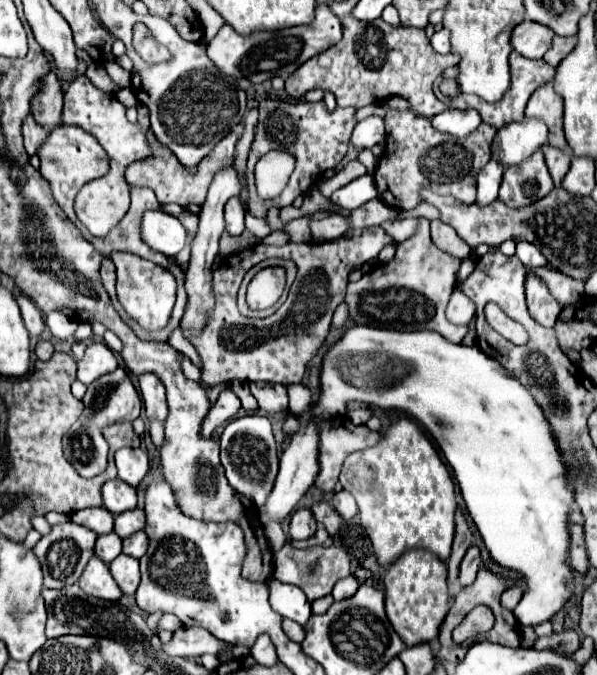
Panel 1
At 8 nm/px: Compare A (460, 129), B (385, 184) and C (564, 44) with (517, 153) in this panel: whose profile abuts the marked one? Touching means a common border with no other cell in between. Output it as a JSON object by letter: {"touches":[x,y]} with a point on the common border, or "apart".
{"A":"apart","B":{"touches":[491,144]},"C":"apart"}

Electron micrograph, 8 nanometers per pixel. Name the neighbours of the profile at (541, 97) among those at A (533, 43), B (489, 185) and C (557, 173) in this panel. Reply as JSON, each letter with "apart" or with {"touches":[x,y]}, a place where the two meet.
{"A":"apart","B":"apart","C":{"touches":[557,148]}}

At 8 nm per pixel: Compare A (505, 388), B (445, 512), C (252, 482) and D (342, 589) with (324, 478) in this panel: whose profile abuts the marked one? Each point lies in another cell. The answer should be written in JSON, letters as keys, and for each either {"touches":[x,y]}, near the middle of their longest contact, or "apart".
{"A":{"touches":[319,448]},"B":{"touches":[355,452]},"C":"apart","D":"apart"}

